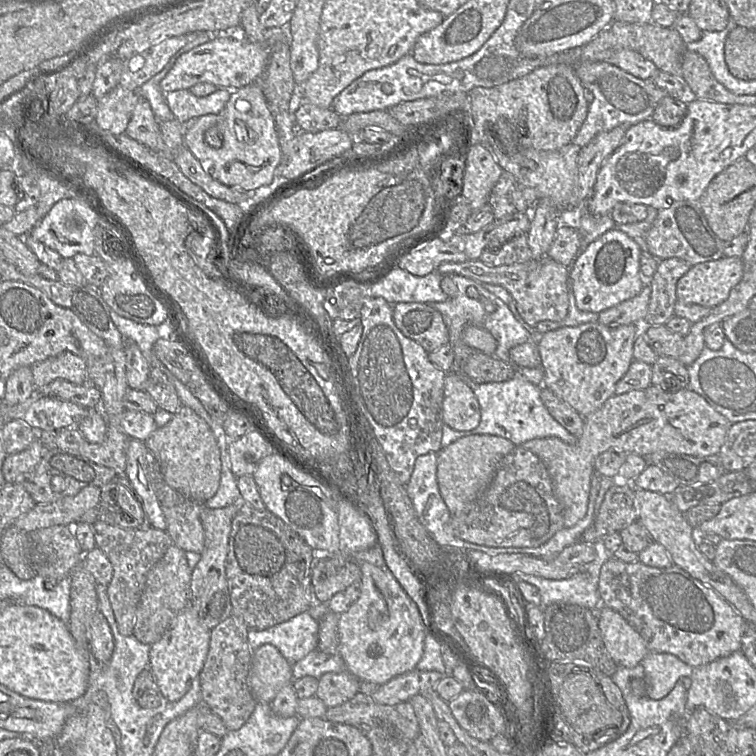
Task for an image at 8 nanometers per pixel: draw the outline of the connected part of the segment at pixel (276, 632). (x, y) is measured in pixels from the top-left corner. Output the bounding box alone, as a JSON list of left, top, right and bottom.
[247,611,318,665]

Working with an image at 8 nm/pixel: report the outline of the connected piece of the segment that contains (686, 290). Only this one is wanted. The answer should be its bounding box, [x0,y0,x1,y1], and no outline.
[677,258,743,308]

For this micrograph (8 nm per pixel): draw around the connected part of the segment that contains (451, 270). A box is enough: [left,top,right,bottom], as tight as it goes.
[436,257,569,327]

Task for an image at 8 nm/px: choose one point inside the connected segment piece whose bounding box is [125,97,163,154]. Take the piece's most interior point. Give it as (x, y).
(143, 126)

